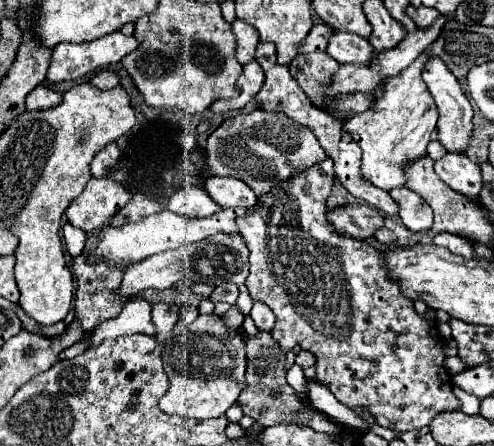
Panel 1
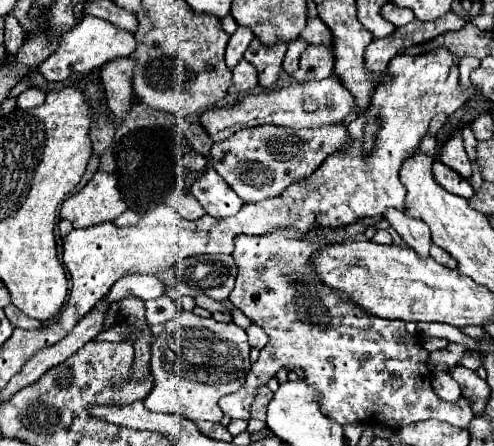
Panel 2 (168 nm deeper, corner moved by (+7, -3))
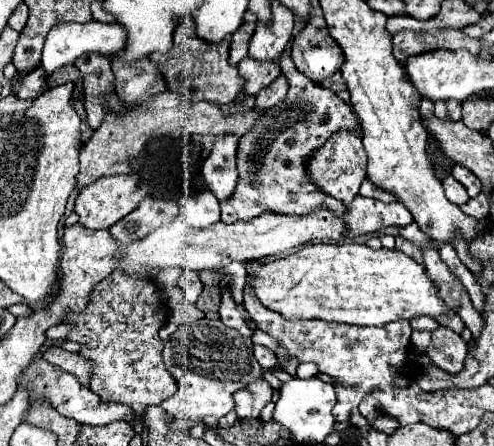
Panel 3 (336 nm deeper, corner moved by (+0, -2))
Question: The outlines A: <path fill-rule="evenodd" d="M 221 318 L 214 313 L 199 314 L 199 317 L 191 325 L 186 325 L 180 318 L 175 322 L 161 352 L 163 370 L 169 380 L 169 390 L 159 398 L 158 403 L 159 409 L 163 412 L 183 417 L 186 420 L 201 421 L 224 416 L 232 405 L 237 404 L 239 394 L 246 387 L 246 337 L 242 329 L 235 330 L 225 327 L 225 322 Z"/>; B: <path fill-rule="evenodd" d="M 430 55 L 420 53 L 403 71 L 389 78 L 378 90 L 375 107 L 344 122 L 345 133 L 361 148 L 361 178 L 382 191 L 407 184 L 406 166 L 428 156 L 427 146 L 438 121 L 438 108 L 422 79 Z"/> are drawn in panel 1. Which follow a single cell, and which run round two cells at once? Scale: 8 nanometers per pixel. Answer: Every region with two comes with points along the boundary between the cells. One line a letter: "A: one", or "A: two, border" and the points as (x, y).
A: one
B: one

